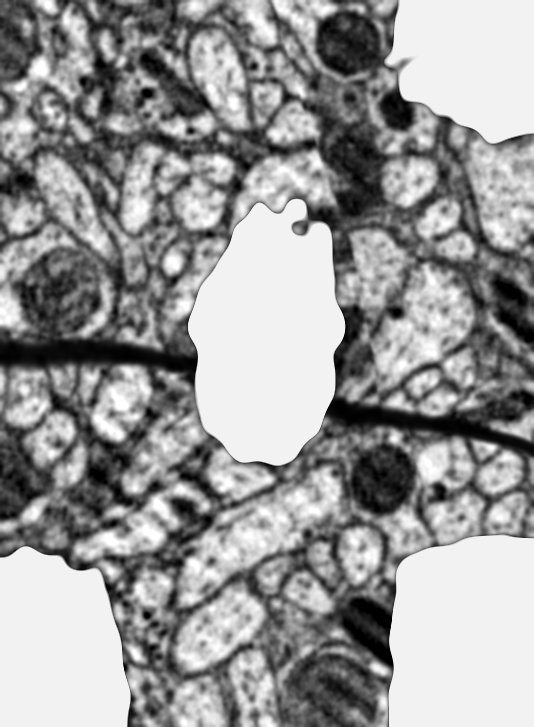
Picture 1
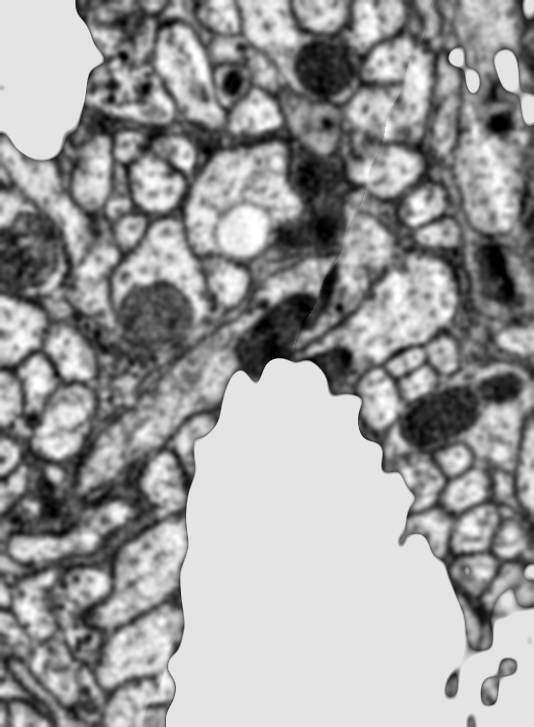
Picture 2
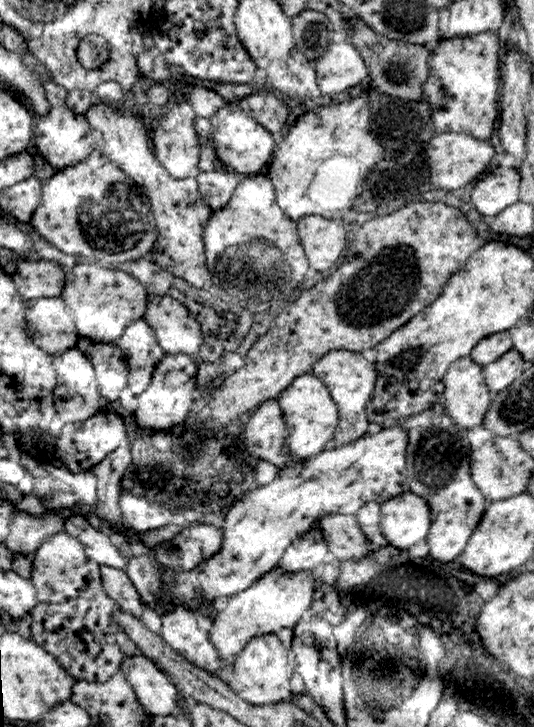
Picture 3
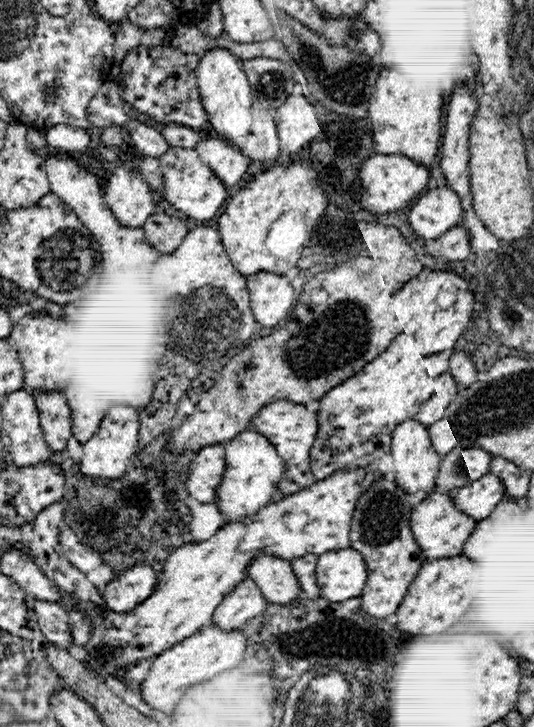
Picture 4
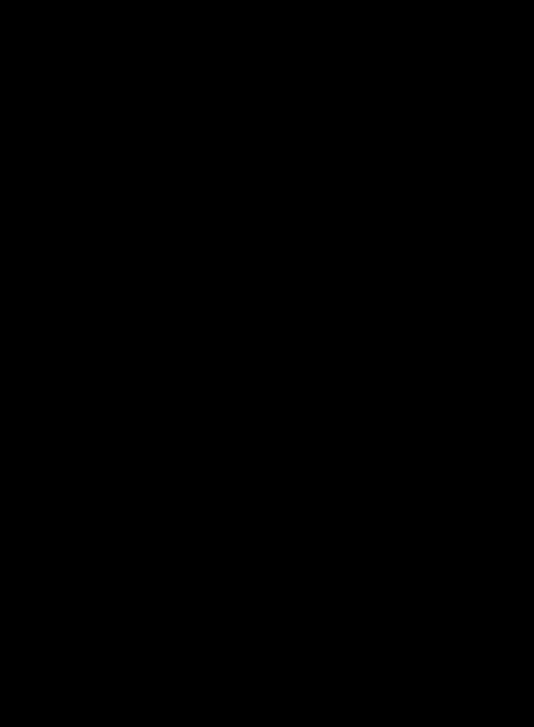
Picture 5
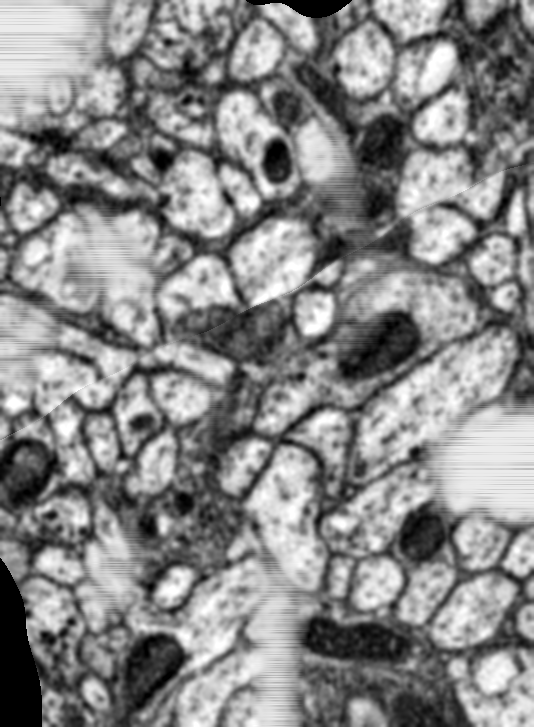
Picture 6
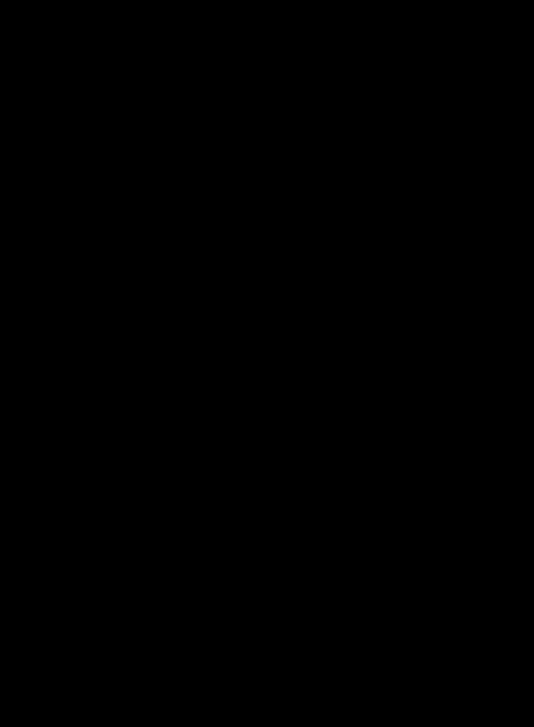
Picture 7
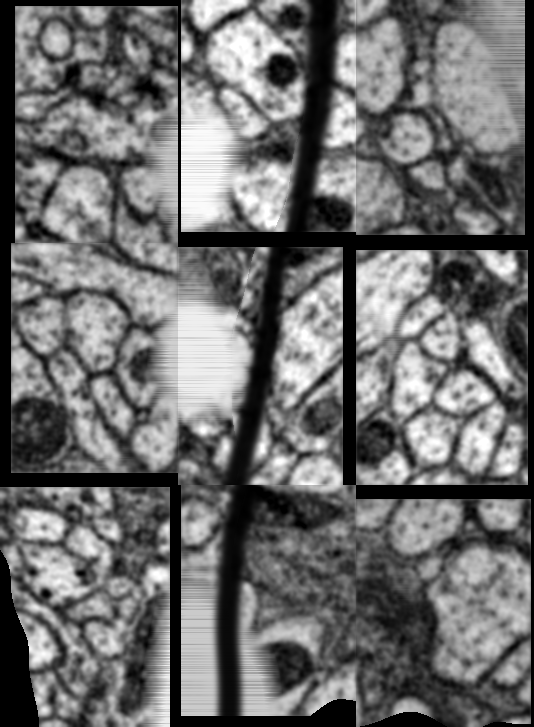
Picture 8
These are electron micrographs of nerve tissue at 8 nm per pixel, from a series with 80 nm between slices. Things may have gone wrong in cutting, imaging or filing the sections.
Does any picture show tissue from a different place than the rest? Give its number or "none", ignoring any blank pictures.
none

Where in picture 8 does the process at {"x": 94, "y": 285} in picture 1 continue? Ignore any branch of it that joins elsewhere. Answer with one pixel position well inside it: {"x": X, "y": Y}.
{"x": 80, "y": 210}

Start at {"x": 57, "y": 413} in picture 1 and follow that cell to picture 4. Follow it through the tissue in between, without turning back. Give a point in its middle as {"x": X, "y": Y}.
{"x": 20, "y": 492}

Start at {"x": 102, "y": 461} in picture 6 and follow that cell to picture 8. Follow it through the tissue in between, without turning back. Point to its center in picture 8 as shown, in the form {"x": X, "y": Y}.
{"x": 121, "y": 416}

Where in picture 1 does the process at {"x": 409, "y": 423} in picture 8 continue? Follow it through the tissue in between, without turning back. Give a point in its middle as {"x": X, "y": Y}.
{"x": 439, "y": 467}

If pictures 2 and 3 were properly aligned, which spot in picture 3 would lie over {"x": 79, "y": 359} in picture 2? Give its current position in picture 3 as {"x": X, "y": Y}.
{"x": 180, "y": 322}

